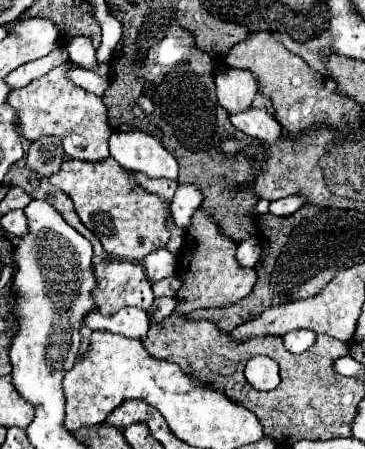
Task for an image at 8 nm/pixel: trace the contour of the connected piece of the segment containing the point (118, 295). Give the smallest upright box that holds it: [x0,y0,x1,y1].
[92,259,154,317]

